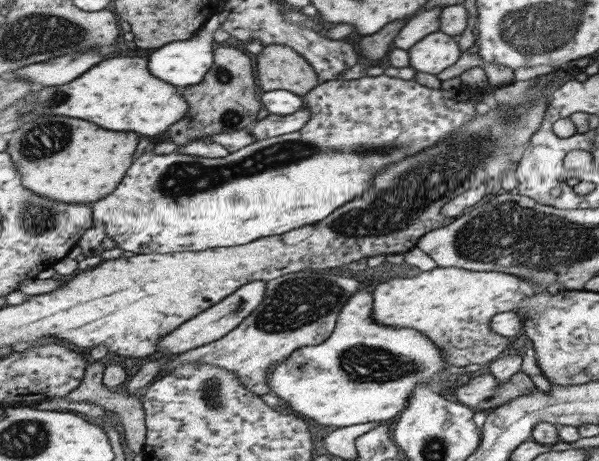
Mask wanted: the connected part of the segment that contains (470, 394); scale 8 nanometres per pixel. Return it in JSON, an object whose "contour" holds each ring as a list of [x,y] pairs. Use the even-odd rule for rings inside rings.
{"contour":[[[519,371],[509,382],[500,382],[493,373],[473,378],[455,391],[459,403],[472,407],[474,411],[491,411],[533,392],[535,384],[525,372]]]}

